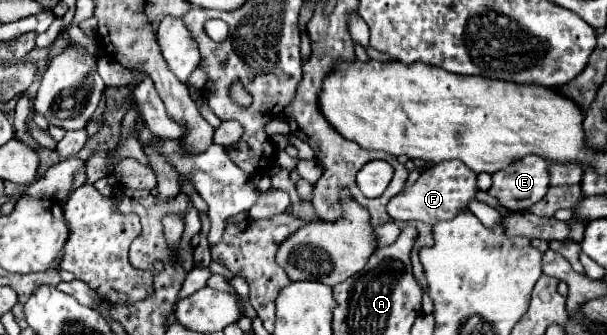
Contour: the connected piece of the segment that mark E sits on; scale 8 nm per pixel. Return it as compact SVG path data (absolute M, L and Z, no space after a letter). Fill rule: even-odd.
M525 155L493 175L489 193L509 211L525 211L541 201L547 189L549 173L545 159L539 155Z

